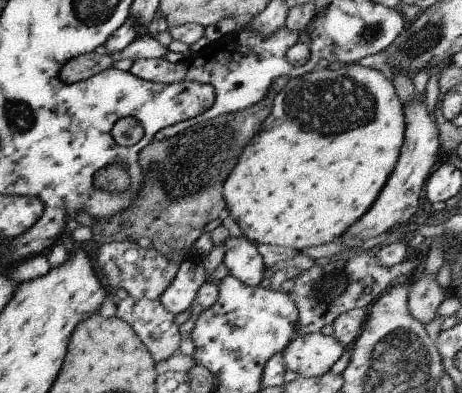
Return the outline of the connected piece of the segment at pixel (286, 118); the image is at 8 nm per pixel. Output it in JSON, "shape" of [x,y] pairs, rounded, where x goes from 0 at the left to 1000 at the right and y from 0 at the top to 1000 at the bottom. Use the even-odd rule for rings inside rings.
{"shape":[[[775,160],[747,163],[736,176],[708,173],[669,183],[643,198],[628,198],[615,226],[593,249],[584,298],[571,305],[565,331],[550,344],[550,354],[541,354],[541,364],[530,369],[532,379],[522,394],[524,405],[517,402],[511,425],[485,463],[481,496],[489,529],[519,578],[524,601],[556,623],[610,623],[610,628],[632,628],[647,639],[658,628],[682,628],[699,618],[714,618],[714,613],[734,613],[740,593],[758,573],[766,573],[766,565],[775,562],[805,527],[814,501],[823,496],[827,476],[835,471],[844,440],[853,435],[879,333],[872,277],[874,270],[866,260],[848,209],[840,206],[823,178],[788,170]]]}

